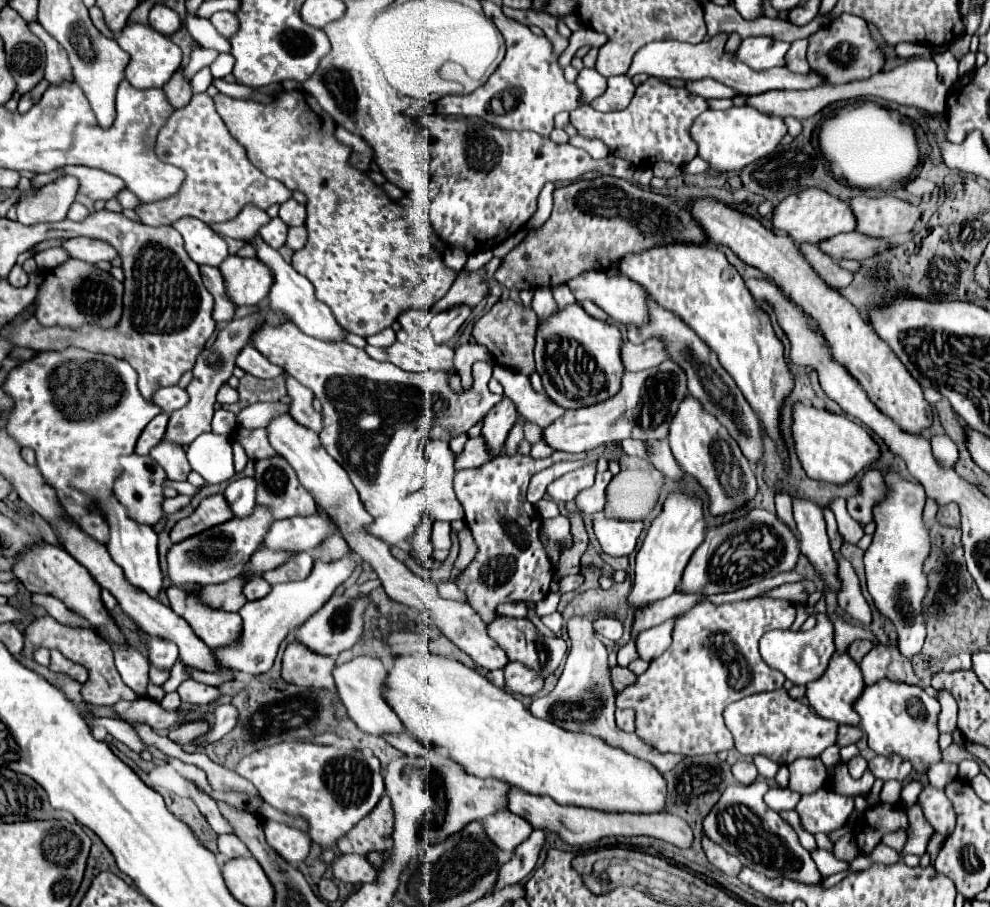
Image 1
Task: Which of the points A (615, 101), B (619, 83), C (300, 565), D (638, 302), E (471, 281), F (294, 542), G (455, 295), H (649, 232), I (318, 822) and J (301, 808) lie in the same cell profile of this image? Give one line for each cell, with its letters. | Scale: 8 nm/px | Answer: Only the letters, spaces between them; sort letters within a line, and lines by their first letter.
A B
C
D
E G
F
H
I J

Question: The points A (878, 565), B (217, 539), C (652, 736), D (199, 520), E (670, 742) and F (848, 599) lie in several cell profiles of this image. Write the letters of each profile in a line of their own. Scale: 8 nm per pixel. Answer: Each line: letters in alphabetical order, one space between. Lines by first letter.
A
B
C E
D
F

